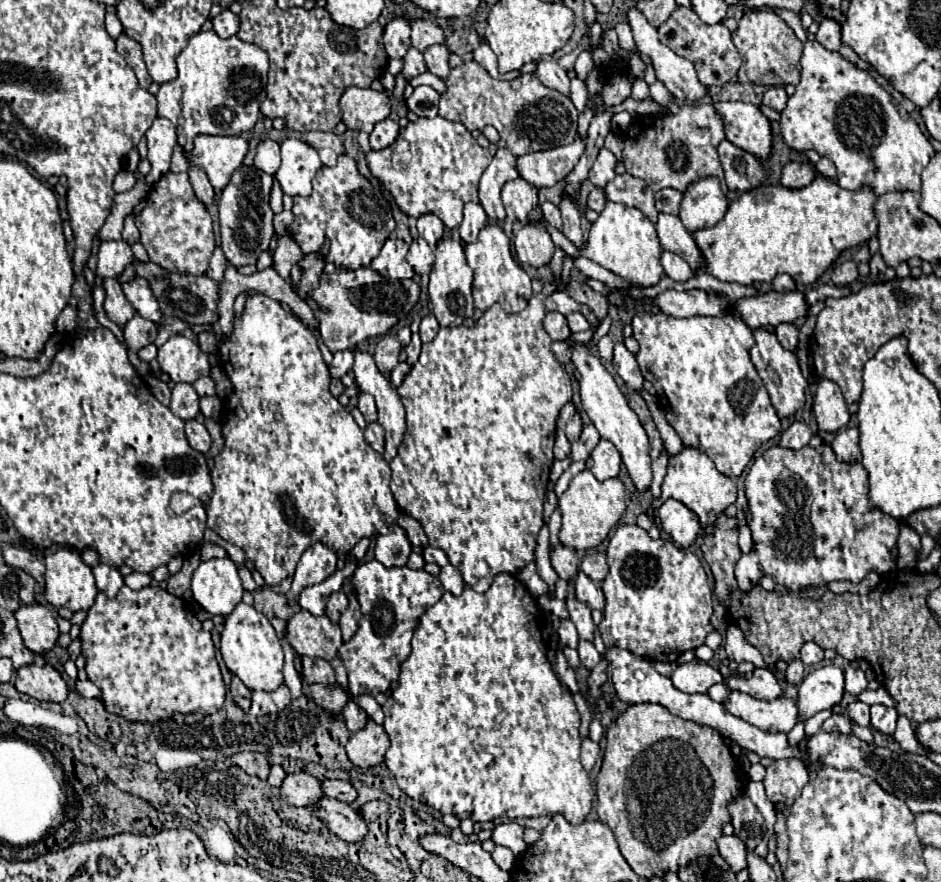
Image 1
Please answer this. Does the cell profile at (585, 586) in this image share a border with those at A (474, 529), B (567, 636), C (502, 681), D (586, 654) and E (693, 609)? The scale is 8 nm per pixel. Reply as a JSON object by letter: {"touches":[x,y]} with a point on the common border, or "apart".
{"A":"apart","B":"apart","C":"apart","D":"apart","E":{"touches":[604,596]}}

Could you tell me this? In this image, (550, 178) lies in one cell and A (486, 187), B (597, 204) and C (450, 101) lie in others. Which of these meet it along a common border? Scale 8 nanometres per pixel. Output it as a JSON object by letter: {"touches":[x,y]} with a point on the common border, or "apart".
{"A":{"touches":[516,167]},"B":"apart","C":{"touches":[548,149]}}

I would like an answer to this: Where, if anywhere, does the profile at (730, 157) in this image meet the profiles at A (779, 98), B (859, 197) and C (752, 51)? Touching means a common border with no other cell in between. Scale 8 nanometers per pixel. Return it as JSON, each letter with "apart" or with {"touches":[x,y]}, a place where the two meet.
{"A":"apart","B":{"touches":[751,188]},"C":"apart"}

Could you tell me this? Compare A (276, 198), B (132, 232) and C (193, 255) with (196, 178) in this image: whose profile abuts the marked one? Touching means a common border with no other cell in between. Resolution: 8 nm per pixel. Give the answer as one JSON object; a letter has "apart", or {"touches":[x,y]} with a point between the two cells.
{"A":"apart","B":"apart","C":{"touches":[195,193]}}

